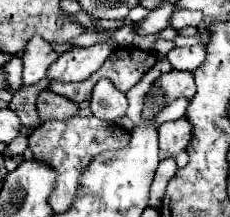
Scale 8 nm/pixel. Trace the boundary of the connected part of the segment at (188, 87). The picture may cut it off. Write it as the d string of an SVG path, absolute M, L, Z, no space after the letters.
M171 70L157 78L153 82L153 88L159 88L165 96L167 102L173 102L177 98L187 98L195 94L195 82L193 82L193 72L181 72L181 70Z

